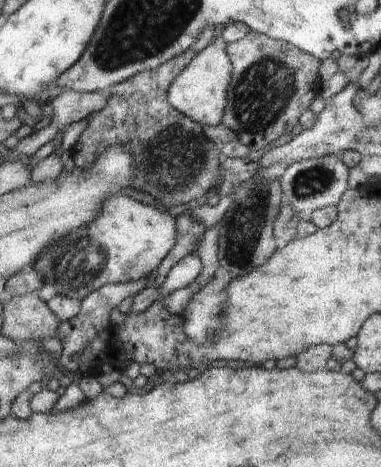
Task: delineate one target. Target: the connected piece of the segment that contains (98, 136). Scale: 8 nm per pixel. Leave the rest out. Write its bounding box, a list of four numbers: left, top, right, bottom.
[71,25,220,207]

